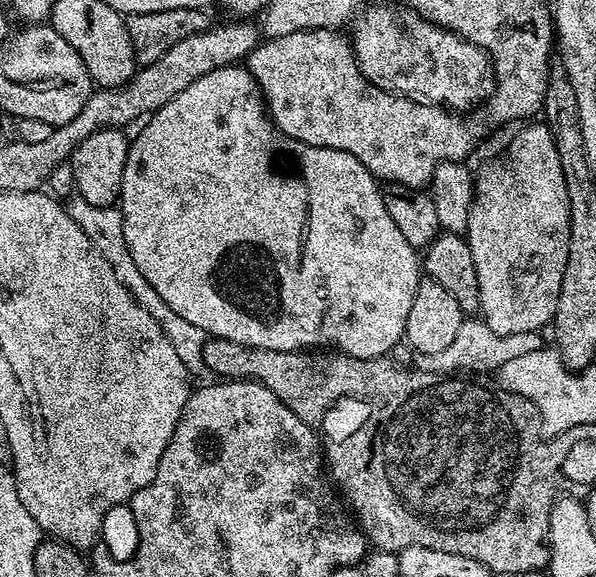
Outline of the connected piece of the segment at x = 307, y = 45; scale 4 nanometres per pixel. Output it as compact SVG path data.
M331 27L299 31L298 33L290 33L286 37L278 37L277 39L264 39L248 54L246 66L248 72L256 78L256 83L260 86L260 92L264 95L264 106L267 107L272 123L278 130L290 137L294 137L298 141L302 141L306 145L333 147L339 151L354 153L354 157L358 157L358 161L362 161L362 165L366 165L366 169L371 175L385 184L397 183L407 187L427 188L431 184L432 174L436 166L439 163L449 161L467 160L467 155L475 149L476 138L480 135L479 129L463 114L457 113L443 105L419 103L416 99L409 99L406 95L393 95L391 91L378 89L378 85L371 83L362 73L362 69L356 60L356 55L352 52L349 36Z

